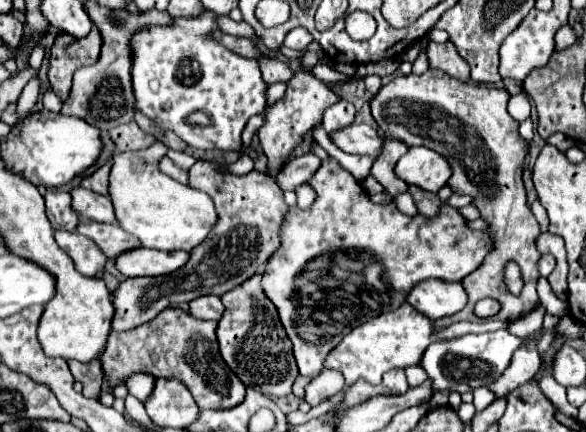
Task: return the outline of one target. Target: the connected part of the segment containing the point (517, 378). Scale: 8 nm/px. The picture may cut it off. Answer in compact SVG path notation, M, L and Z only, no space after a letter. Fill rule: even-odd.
M529 342L527 346L523 346L521 350L517 350L513 354L511 366L503 372L503 378L499 378L499 382L493 382L491 392L497 398L505 398L509 394L509 390L515 390L515 386L521 386L523 382L529 382L529 378L535 378L539 366L541 366L541 358L537 354L535 342Z

